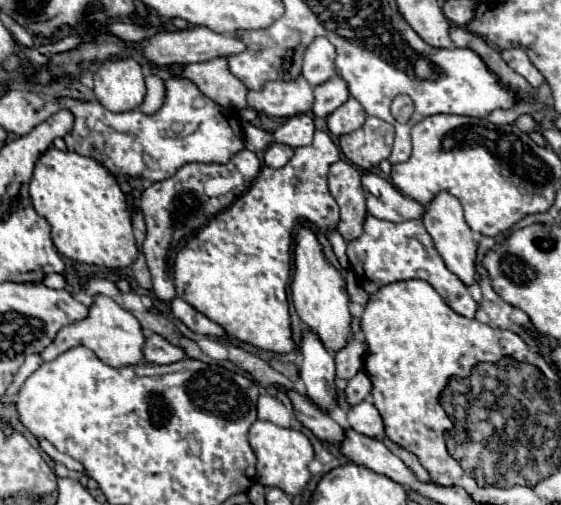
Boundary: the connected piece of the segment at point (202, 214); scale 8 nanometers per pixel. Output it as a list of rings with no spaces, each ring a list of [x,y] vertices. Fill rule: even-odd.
[[[239,150],[237,154],[231,156],[231,160],[227,164],[187,164],[181,166],[177,170],[175,176],[155,182],[151,188],[147,188],[139,200],[139,208],[143,210],[145,216],[145,224],[147,224],[147,236],[143,242],[143,254],[153,278],[153,292],[157,296],[157,300],[171,304],[171,300],[175,298],[175,286],[173,286],[173,278],[169,274],[169,266],[165,262],[165,256],[169,250],[175,250],[185,238],[189,238],[191,234],[195,234],[195,228],[201,230],[215,214],[219,214],[221,210],[225,210],[251,182],[253,178],[259,174],[261,170],[261,162],[259,158],[245,150]],[[233,172],[241,172],[245,176],[245,184],[223,194],[223,196],[207,196],[203,192],[203,186],[209,178],[213,176],[229,176]]]

